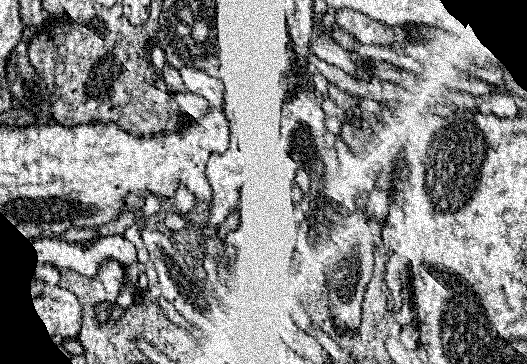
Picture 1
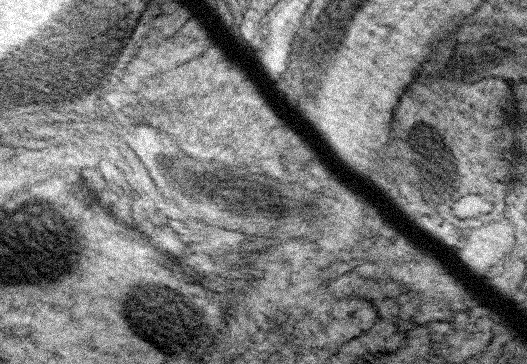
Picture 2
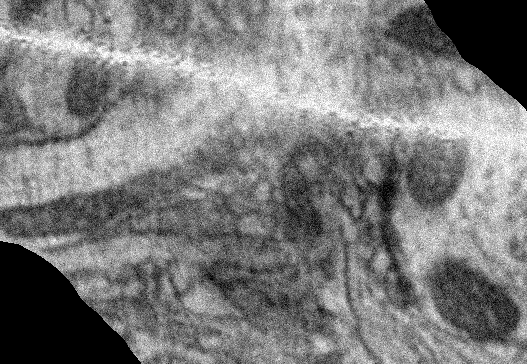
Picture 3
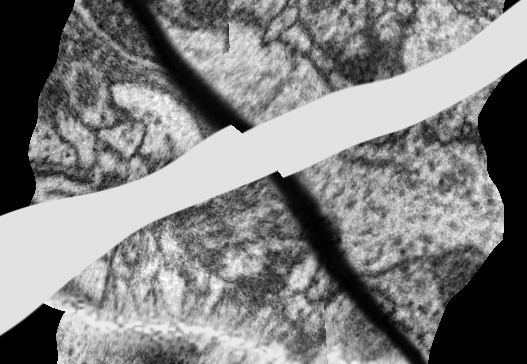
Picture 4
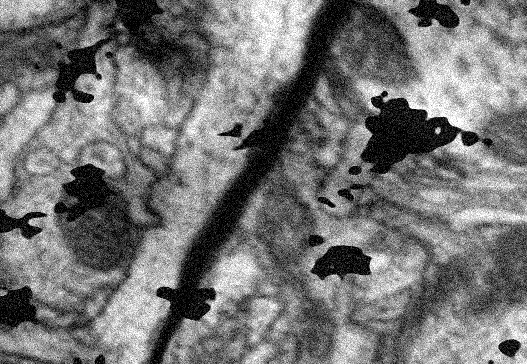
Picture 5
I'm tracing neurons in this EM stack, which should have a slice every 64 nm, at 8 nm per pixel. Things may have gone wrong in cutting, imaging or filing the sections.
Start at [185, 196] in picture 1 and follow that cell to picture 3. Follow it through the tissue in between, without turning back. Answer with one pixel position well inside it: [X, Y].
[192, 194]

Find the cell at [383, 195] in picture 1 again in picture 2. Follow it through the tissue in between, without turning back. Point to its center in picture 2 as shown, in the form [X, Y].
[167, 241]

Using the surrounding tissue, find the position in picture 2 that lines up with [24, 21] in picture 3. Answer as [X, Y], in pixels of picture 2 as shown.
[509, 161]

